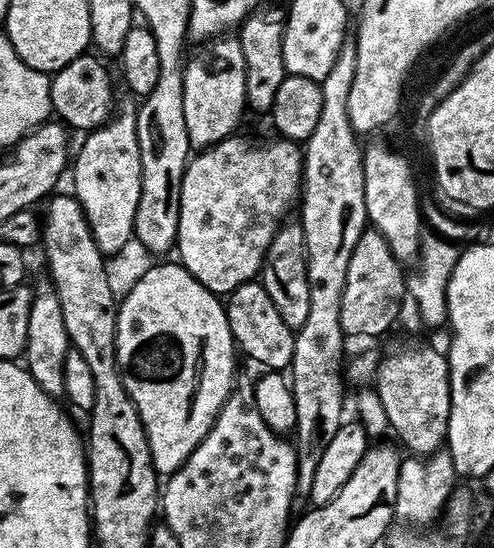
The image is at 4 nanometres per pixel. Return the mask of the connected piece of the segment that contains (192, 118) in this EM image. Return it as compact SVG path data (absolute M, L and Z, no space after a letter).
M225 34L201 43L196 53L187 57L184 66L182 86L182 115L186 118L186 138L189 149L212 148L218 142L227 140L237 131L240 119L246 113L246 58L242 58L242 46L235 35Z

